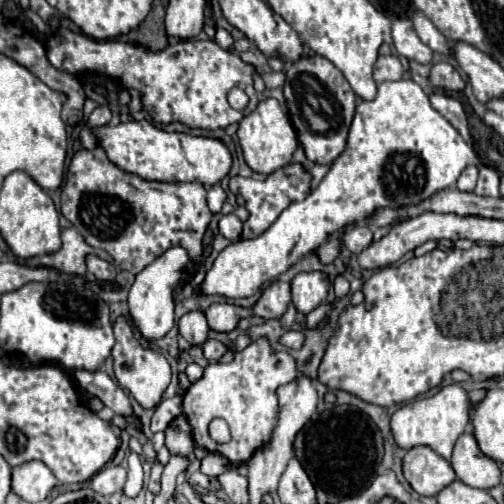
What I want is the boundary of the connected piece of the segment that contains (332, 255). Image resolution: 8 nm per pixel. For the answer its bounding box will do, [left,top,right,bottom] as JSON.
[314,238,342,264]

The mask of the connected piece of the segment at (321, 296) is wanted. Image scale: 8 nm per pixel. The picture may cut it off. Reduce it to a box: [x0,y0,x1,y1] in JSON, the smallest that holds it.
[292,272,328,314]

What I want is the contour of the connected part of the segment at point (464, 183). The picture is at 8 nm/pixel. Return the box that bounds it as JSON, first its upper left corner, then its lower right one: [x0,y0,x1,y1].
[456,166,478,192]

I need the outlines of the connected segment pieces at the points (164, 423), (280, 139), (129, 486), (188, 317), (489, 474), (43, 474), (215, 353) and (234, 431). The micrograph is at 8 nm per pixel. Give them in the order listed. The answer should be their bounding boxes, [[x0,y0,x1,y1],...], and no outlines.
[[152,394,182,432],[238,98,298,174],[124,452,142,498],[178,312,210,346],[450,428,500,490],[12,460,58,502],[202,340,228,362],[184,338,296,462]]

